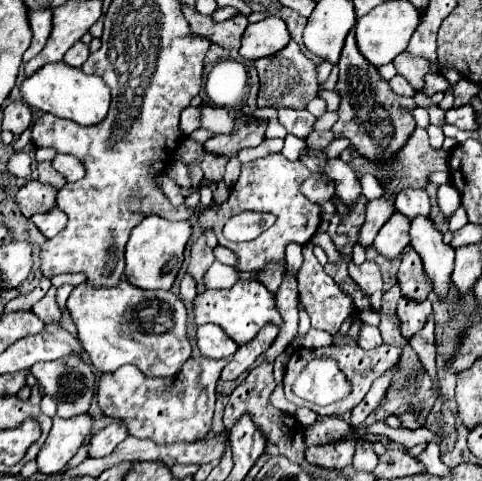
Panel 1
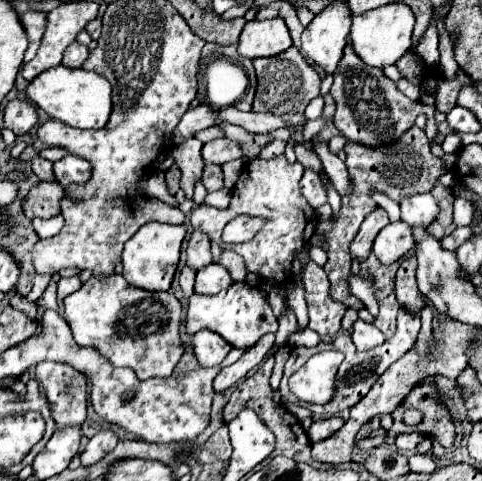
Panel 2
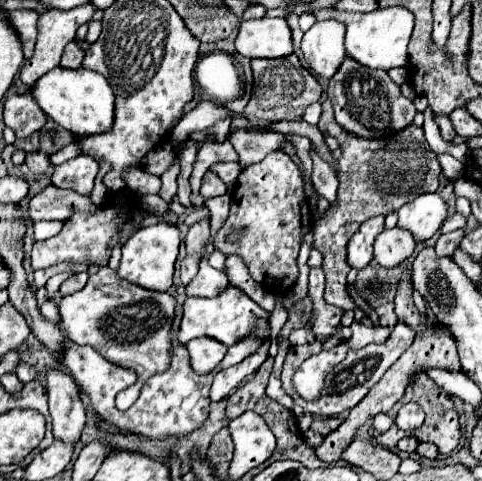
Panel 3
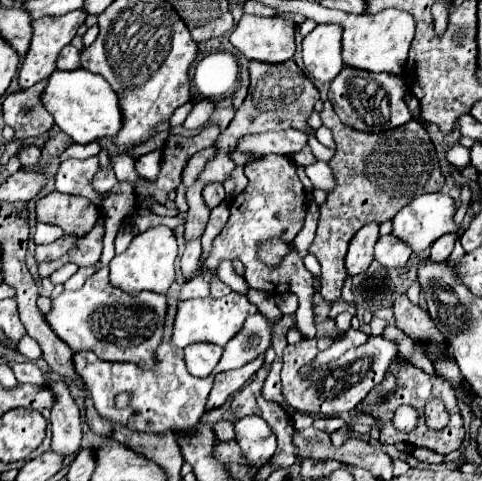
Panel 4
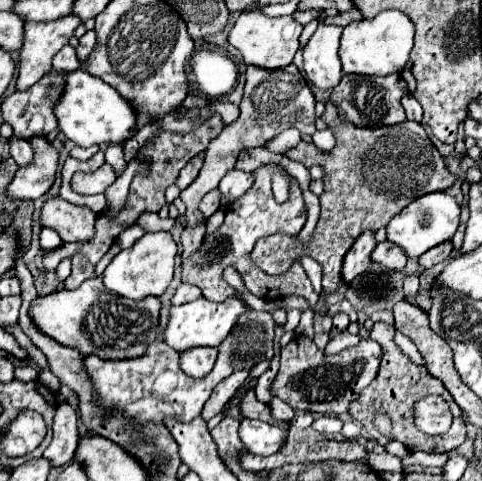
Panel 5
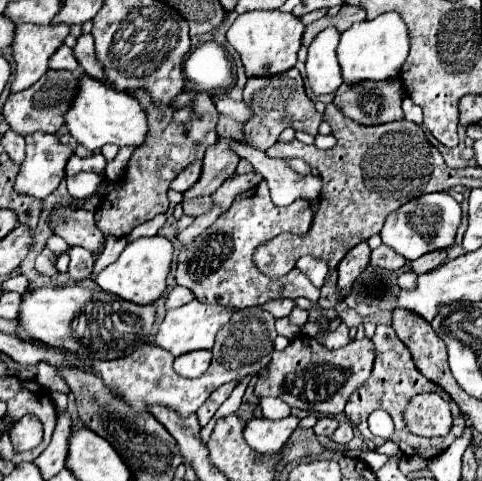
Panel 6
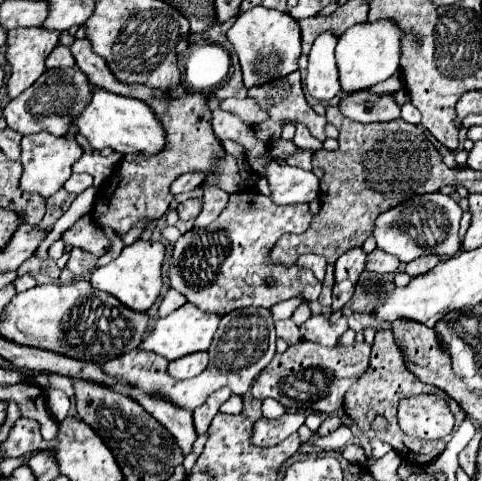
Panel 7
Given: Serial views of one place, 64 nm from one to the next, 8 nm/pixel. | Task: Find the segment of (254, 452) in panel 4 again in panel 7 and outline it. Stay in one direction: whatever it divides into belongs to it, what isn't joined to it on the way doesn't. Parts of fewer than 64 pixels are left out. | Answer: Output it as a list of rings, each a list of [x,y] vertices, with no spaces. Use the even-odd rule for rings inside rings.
[[[286,412],[282,418],[276,420],[260,418],[252,430],[252,444],[258,448],[276,446],[290,434],[294,434],[304,424],[304,418],[306,416],[302,412]]]

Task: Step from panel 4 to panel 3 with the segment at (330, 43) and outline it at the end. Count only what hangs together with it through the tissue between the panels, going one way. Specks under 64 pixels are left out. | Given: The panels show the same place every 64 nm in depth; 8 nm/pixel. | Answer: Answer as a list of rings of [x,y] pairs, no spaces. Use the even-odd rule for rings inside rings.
[[[334,18],[318,20],[302,38],[306,64],[322,78],[332,78],[342,64],[344,52],[344,22]]]

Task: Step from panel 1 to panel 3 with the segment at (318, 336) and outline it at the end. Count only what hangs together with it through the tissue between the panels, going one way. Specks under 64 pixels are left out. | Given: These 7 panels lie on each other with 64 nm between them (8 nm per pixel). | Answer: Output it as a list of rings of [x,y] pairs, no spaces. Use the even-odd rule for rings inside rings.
[[[302,326],[302,328],[294,330],[294,332],[288,336],[288,340],[290,340],[292,346],[296,346],[296,344],[312,344],[312,342],[316,340],[316,334],[312,332],[310,326]]]

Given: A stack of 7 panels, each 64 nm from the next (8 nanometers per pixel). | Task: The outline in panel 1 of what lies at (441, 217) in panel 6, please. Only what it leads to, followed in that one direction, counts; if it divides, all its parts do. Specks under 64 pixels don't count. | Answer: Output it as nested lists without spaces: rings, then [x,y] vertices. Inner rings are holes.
[[[404,188],[396,196],[396,210],[408,218],[414,218],[418,214],[428,216],[430,214],[428,194],[424,190],[418,190],[418,188]]]

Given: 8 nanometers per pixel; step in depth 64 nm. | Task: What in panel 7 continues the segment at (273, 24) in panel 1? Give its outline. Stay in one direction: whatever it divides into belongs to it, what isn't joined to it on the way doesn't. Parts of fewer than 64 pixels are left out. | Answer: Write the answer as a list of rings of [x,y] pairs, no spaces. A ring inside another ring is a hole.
[[[256,6],[248,12],[238,14],[236,22],[226,32],[226,36],[240,58],[246,88],[258,86],[264,82],[272,82],[276,78],[282,78],[282,76],[298,70],[300,26],[298,26],[298,20],[294,20],[286,12]]]

